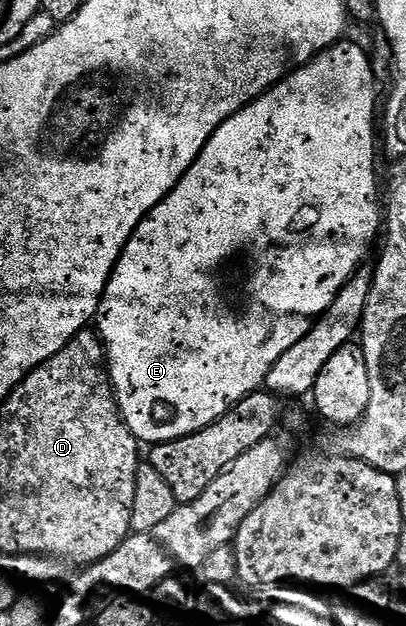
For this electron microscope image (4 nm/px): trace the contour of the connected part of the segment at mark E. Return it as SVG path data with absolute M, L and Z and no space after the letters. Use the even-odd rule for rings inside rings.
M341 40L316 55L311 62L295 67L272 89L226 119L210 136L198 160L194 160L190 169L180 177L180 183L148 213L147 218L140 221L112 269L94 326L104 344L106 369L112 389L116 391L120 414L141 443L159 444L190 436L217 422L246 395L261 389L278 356L294 348L294 344L308 334L313 321L334 304L341 288L365 265L367 258L364 257L376 233L378 238L382 230L382 186L376 183L376 142L378 146L376 74L372 71L372 62L362 47Z

